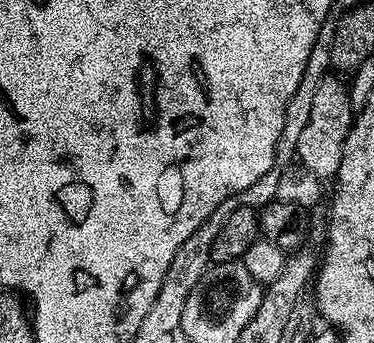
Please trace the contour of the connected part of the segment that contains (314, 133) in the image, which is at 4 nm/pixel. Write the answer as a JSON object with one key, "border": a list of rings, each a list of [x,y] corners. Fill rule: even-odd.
{"border":[[[333,74],[326,75],[315,90],[315,98],[311,98],[311,114],[307,117],[307,126],[303,126],[303,134],[299,134],[296,159],[300,166],[322,182],[332,181],[339,170],[339,162],[343,162],[343,146],[354,119],[355,111],[346,81],[344,84]]]}

